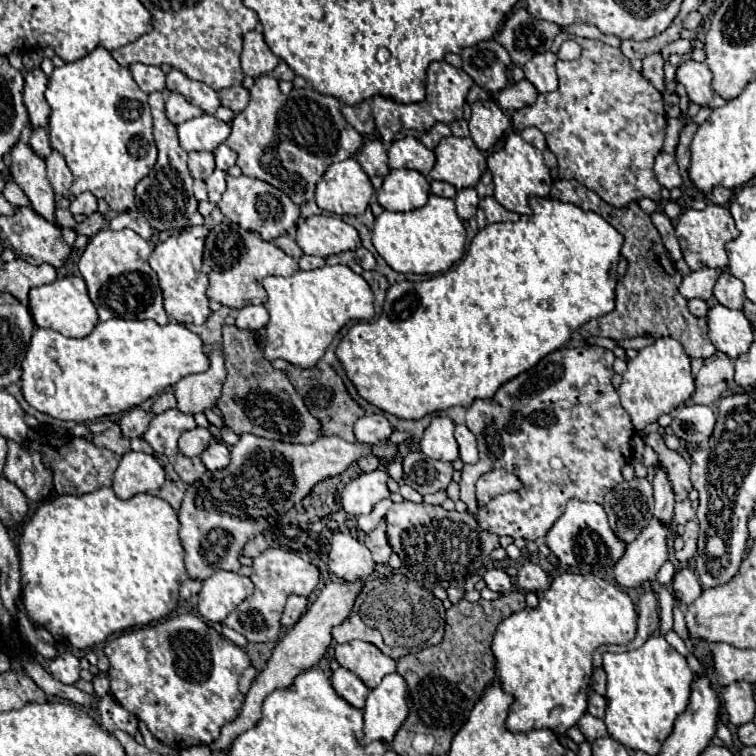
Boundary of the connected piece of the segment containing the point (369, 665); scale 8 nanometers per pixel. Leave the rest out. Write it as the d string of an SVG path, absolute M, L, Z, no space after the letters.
M352 640L346 644L336 646L336 660L340 666L356 672L368 688L376 688L382 678L396 670L396 660L390 656L384 656L374 644Z

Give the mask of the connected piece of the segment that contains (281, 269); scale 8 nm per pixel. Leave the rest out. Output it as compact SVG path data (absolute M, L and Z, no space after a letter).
M218 224L206 238L206 258L212 272L208 274L208 298L230 308L242 308L250 304L264 304L266 290L260 278L266 276L292 276L298 270L298 262L282 252L272 242L262 240L256 232L244 230L238 224Z

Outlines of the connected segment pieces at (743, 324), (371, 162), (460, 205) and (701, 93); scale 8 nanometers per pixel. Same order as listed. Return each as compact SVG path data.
M716 304L708 310L706 320L710 328L710 340L718 352L724 352L730 358L738 358L740 354L748 352L752 344L752 326L744 312Z
M370 140L366 142L358 154L356 160L360 162L360 166L364 168L364 172L372 178L372 176L386 176L390 172L388 168L388 148L380 142L380 140Z
M464 188L464 190L458 192L454 202L456 202L458 216L462 220L470 220L476 214L476 208L478 208L478 194L476 194L474 188Z
M696 60L682 62L678 66L676 78L678 78L678 82L684 84L690 102L704 106L712 100L712 96L714 96L712 72L704 62L696 62Z

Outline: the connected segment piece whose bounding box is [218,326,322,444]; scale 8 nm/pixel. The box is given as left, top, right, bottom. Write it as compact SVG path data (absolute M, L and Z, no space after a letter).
M236 326L222 328L224 342L222 354L226 364L226 380L222 386L222 396L218 408L222 410L224 422L236 434L256 434L270 440L290 442L290 444L310 444L320 436L320 420L310 414L302 396L290 384L284 372L276 370L258 348L254 332L240 330Z

